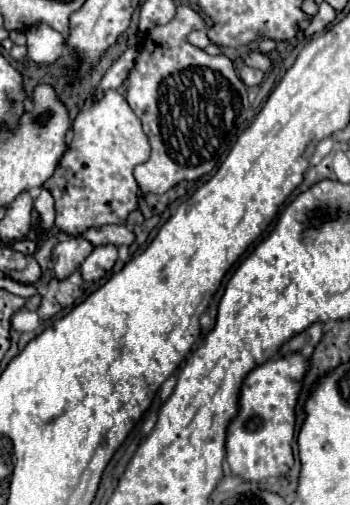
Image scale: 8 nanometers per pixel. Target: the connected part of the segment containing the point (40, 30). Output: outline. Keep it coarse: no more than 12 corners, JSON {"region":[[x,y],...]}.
{"region":[[46,24],[28,28],[28,58],[54,64],[64,36]]}

